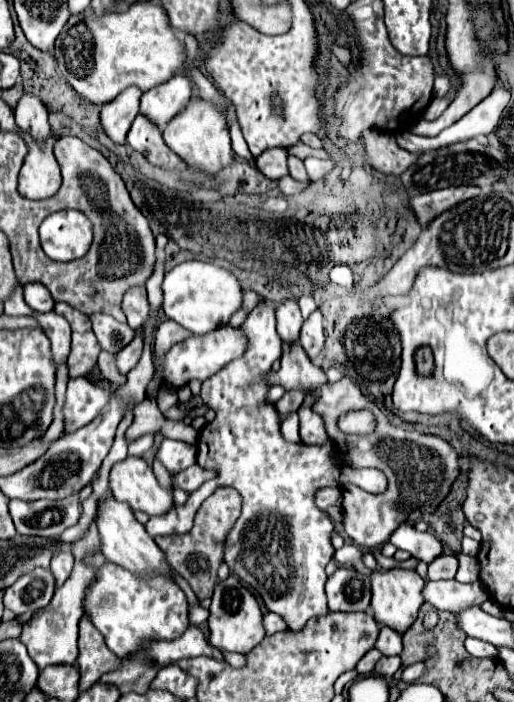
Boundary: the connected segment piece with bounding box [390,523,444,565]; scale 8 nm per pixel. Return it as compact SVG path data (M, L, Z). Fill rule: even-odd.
M402 523L402 527L398 527L398 531L394 531L390 537L390 543L402 551L408 551L412 557L424 561L426 565L444 553L444 545L434 533L420 533L410 523Z

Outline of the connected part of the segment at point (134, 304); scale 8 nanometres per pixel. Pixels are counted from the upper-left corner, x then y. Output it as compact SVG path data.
M132 287L124 295L122 309L128 317L128 325L134 327L134 329L140 329L150 315L150 303L148 303L148 297L146 297L146 289L144 287Z

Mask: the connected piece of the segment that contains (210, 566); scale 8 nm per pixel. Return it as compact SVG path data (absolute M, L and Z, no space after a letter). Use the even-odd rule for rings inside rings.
M220 487L198 509L190 533L158 537L158 543L162 541L160 549L164 551L168 563L190 583L198 599L206 599L212 595L212 589L218 581L218 567L224 557L224 541L228 531L234 527L236 519L240 517L240 503L242 497L238 495L238 491L234 491L234 487Z

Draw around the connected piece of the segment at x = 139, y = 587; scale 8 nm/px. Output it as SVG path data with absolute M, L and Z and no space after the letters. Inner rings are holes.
M106 561L88 587L84 613L102 633L108 649L120 659L140 651L146 641L172 641L190 627L184 591L164 575L138 575Z

